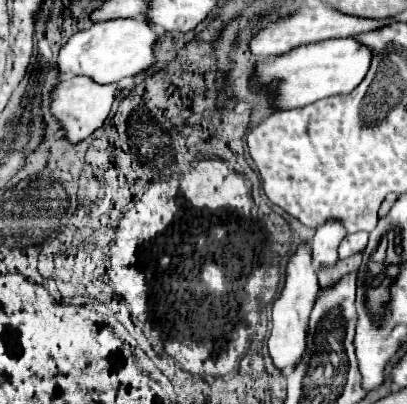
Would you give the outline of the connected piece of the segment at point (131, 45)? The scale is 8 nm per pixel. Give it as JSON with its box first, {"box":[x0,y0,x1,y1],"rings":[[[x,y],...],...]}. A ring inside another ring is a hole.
{"box":[58,20,158,84],"rings":[[[110,20],[96,22],[88,30],[80,30],[60,48],[58,54],[58,70],[60,74],[72,72],[76,76],[88,76],[96,84],[110,84],[122,78],[136,76],[150,68],[154,62],[154,44],[158,34],[144,20]]]}

